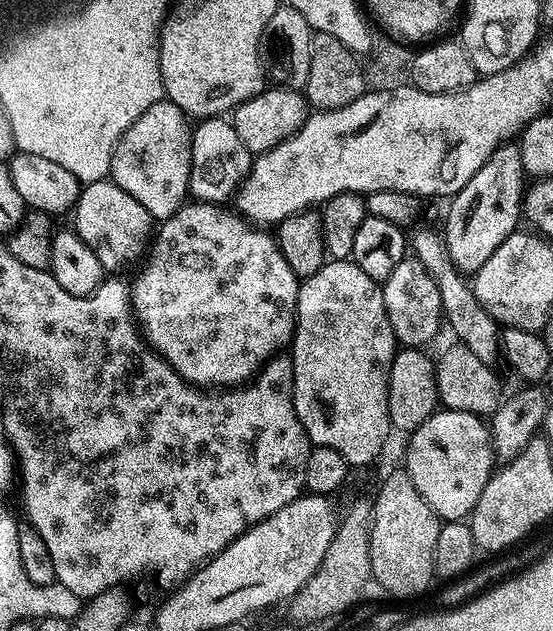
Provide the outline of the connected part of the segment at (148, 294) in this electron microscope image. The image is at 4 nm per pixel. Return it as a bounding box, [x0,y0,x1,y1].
[131,202,297,389]

